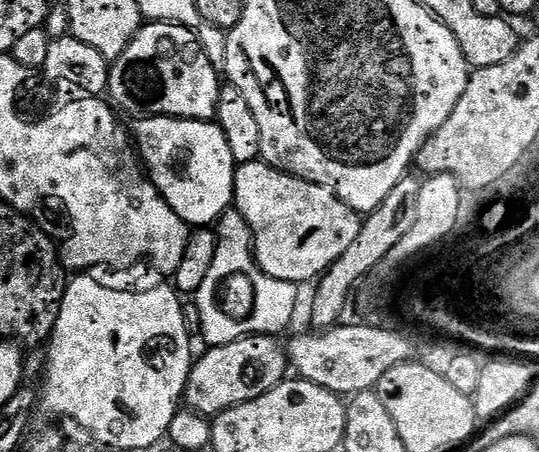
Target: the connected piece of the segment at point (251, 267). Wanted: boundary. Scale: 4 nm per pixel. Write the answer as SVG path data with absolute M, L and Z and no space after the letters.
M238 214L225 215L218 224L216 253L214 262L210 262L210 274L206 274L206 282L202 282L194 294L205 345L229 344L243 336L280 334L296 316L296 292L297 285L267 276L256 263L243 218Z

